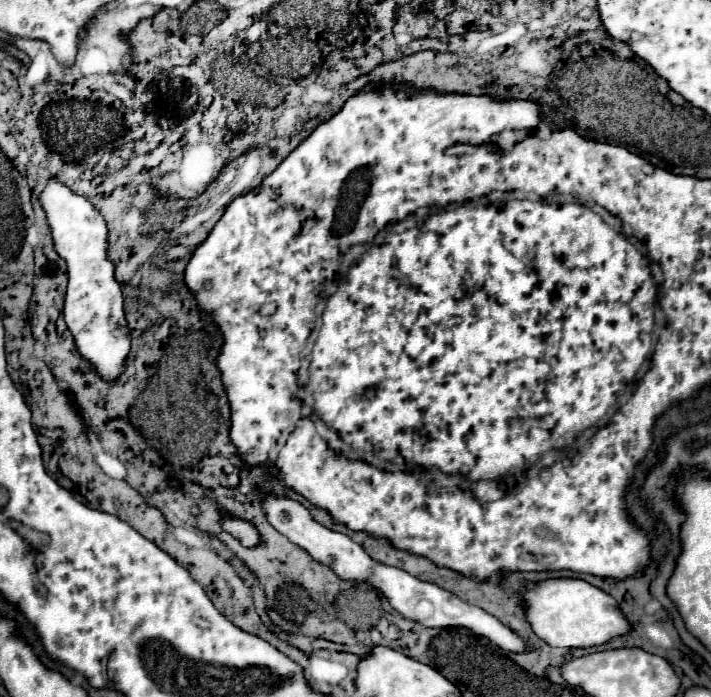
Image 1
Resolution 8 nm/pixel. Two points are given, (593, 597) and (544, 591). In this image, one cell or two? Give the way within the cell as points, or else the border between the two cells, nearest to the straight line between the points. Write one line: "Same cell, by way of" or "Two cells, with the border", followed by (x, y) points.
Same cell, by way of (562, 599)

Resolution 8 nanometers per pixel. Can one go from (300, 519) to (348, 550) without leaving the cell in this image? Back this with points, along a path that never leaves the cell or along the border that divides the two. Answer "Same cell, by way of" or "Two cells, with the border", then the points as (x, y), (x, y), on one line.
Same cell, by way of (323, 540)

